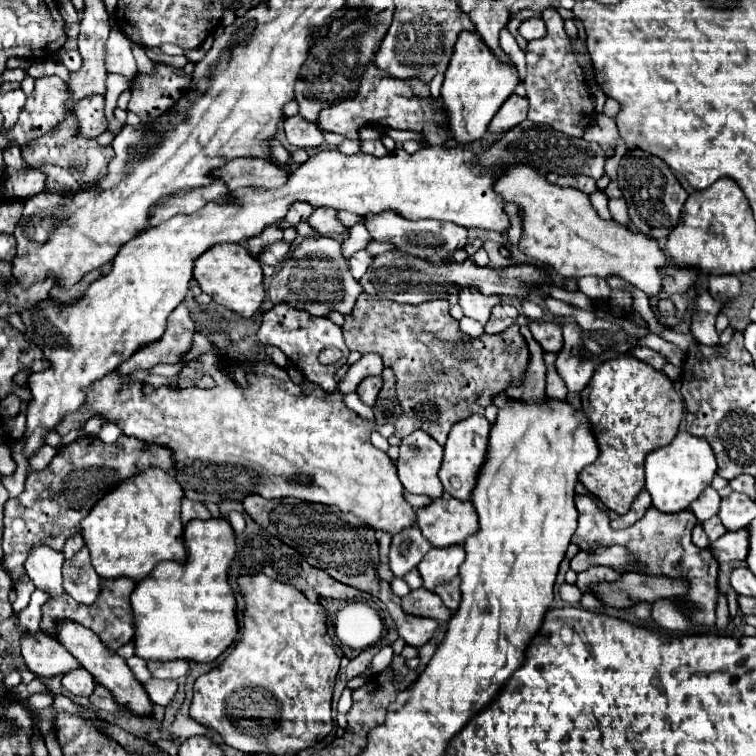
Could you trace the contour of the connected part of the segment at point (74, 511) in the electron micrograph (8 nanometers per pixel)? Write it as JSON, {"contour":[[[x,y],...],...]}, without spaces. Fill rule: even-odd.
{"contour":[[[121,435],[115,443],[105,445],[97,437],[79,437],[67,447],[59,449],[47,469],[35,473],[31,471],[25,481],[25,489],[19,497],[9,499],[5,503],[5,519],[3,519],[3,553],[5,567],[11,571],[11,579],[17,581],[25,575],[25,559],[33,545],[49,545],[51,549],[61,551],[65,541],[79,533],[81,519],[93,509],[97,499],[109,493],[117,483],[137,473],[141,467],[161,467],[165,471],[173,471],[175,463],[171,453],[165,447],[151,445],[143,451],[141,443],[135,437]],[[89,453],[89,461],[81,465],[83,455]]]}

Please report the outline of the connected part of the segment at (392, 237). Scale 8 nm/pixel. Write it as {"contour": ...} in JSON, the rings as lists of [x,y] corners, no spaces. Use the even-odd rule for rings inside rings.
{"contour":[[[383,211],[379,215],[367,215],[367,229],[375,241],[391,241],[397,251],[417,255],[431,263],[443,263],[457,249],[467,245],[467,229],[449,221],[407,221],[395,211]]]}

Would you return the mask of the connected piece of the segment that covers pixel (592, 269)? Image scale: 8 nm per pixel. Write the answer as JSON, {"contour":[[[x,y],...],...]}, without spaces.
{"contour":[[[517,163],[517,167],[501,171],[493,189],[501,193],[505,203],[531,207],[531,211],[523,213],[523,231],[519,239],[519,251],[523,255],[555,269],[561,279],[579,279],[585,275],[597,275],[603,279],[619,277],[647,293],[647,297],[657,297],[661,291],[675,295],[695,289],[697,295],[691,309],[691,333],[703,345],[719,343],[715,317],[725,309],[725,303],[717,303],[707,289],[699,287],[697,269],[677,269],[671,265],[655,239],[649,239],[639,231],[631,231],[615,219],[601,219],[585,193],[553,185],[529,165]]]}

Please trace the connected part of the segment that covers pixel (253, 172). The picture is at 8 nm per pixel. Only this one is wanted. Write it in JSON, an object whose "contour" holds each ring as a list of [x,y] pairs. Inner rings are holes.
{"contour":[[[233,159],[221,167],[221,171],[217,171],[217,179],[223,179],[231,191],[239,187],[281,187],[281,183],[287,179],[287,173],[267,159]]]}

